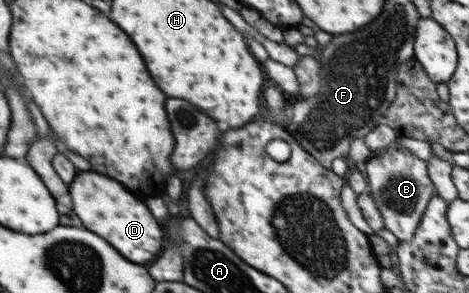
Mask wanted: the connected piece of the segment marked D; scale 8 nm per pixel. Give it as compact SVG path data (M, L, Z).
M79 173L71 183L71 199L73 211L85 223L85 227L103 239L111 239L127 259L135 259L135 263L153 261L163 245L163 231L155 217L149 213L147 205L135 199L121 183L99 175L99 173Z

